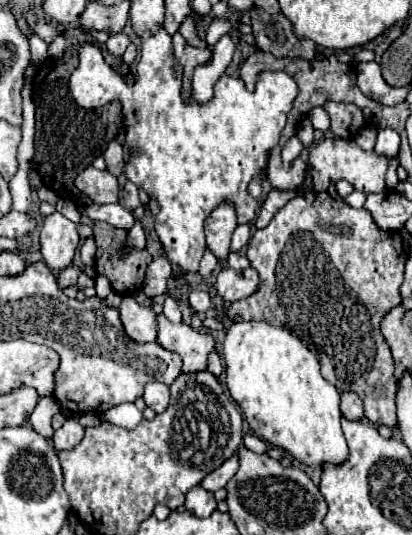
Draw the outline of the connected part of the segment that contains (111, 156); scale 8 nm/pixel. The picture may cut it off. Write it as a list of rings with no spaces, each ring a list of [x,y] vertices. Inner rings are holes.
[[[112,139],[104,151],[104,159],[106,159],[106,169],[112,175],[120,175],[124,169],[124,147],[120,145],[118,139]]]

